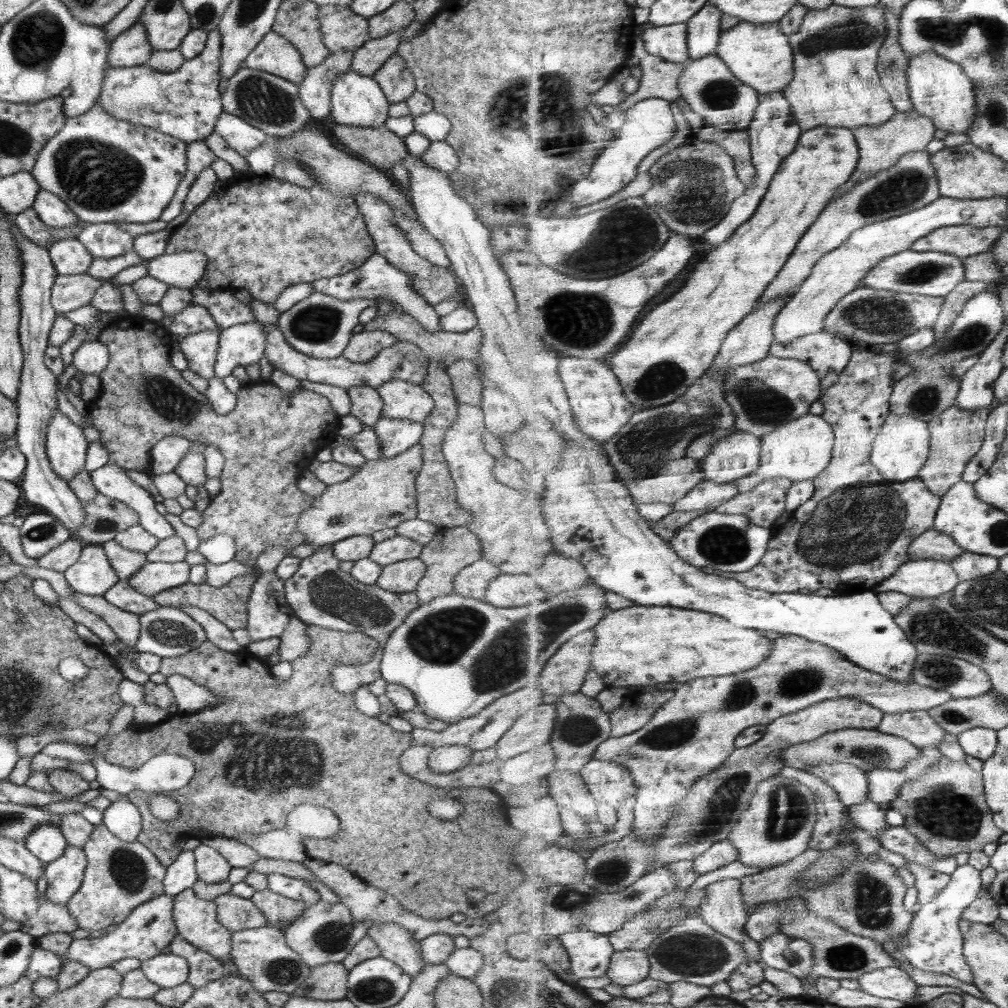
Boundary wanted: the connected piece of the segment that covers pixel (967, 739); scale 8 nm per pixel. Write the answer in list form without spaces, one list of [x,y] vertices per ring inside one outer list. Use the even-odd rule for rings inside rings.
[[[973,728],[961,734],[961,745],[969,755],[990,760],[997,754],[999,730],[995,728]]]

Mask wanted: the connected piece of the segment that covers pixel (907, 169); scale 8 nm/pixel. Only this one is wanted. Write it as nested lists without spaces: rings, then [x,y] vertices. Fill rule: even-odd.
[[[914,151],[904,155],[896,166],[857,184],[849,194],[833,199],[829,207],[822,212],[821,218],[805,234],[792,258],[786,263],[779,277],[768,287],[756,309],[786,295],[794,296],[813,274],[814,267],[829,252],[840,248],[857,230],[920,210],[942,197],[941,181],[938,178],[938,169],[933,163],[933,154],[928,151]]]

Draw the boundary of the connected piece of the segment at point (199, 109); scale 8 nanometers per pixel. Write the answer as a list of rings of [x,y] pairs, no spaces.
[[[220,31],[208,32],[204,50],[198,56],[185,60],[174,72],[160,72],[147,64],[126,68],[108,67],[97,103],[115,119],[152,128],[185,143],[204,141],[214,131],[214,125],[223,106],[218,91],[221,80]]]

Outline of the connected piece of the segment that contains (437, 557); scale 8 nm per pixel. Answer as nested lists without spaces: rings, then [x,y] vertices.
[[[465,526],[450,529],[440,528],[436,536],[423,545],[420,560],[426,565],[425,575],[419,580],[415,593],[420,604],[429,603],[437,596],[444,596],[453,592],[453,578],[464,567],[470,566],[482,556],[480,539]]]

